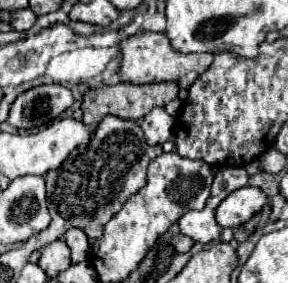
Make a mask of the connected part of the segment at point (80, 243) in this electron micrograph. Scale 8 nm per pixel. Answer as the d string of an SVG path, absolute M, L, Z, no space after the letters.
M72 227L72 229L66 231L66 235L64 235L62 239L68 243L68 247L70 247L70 251L72 251L72 261L74 261L74 263L80 263L80 261L86 261L86 259L88 259L90 241L88 241L88 237L84 235L84 231Z

